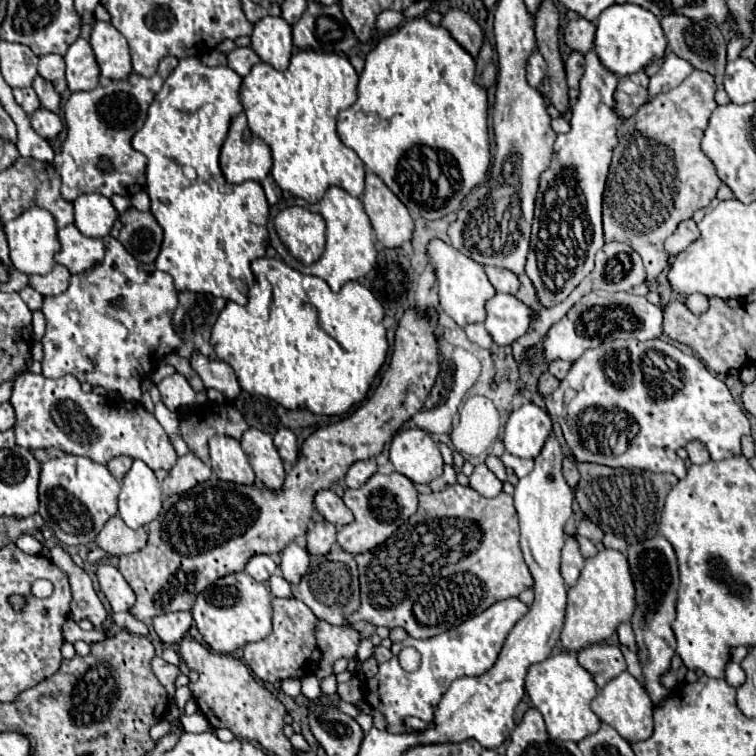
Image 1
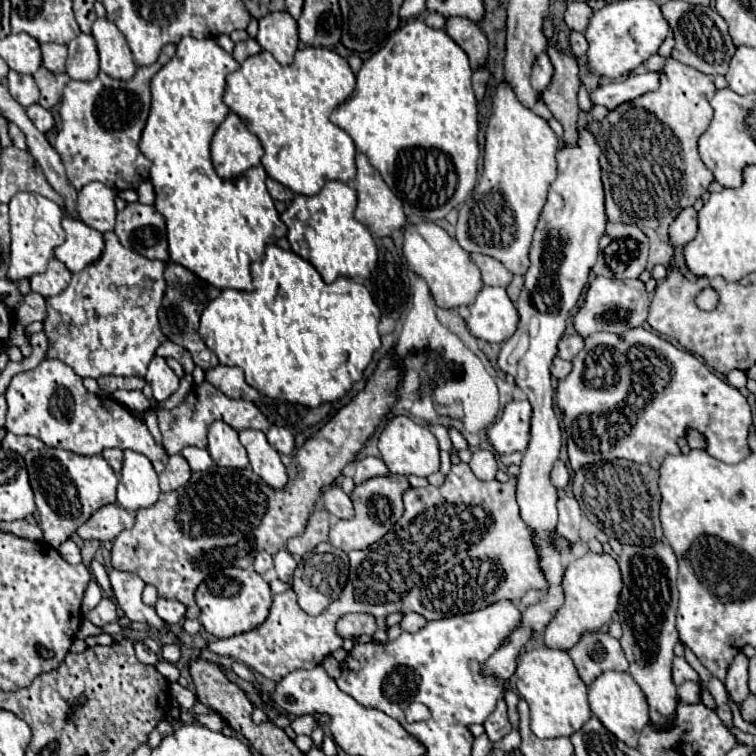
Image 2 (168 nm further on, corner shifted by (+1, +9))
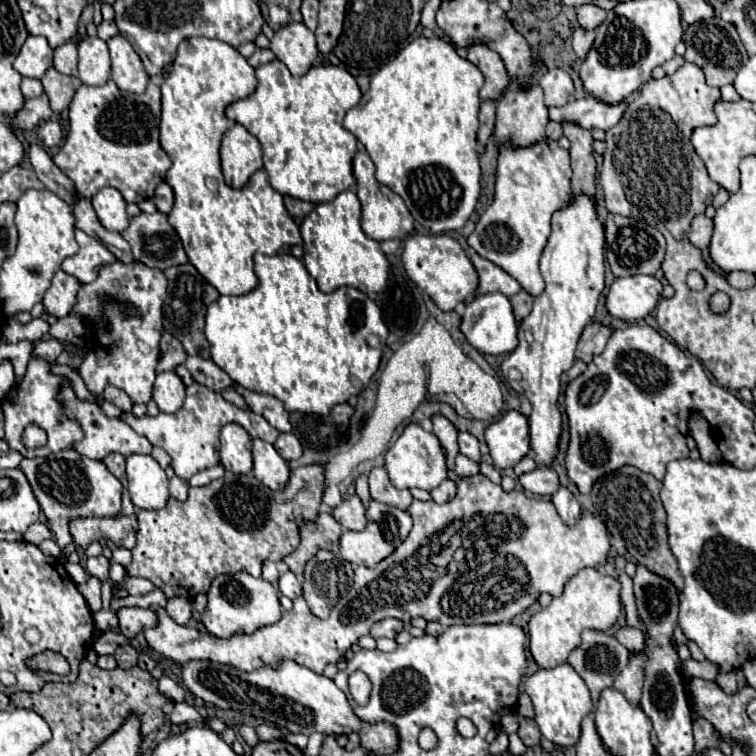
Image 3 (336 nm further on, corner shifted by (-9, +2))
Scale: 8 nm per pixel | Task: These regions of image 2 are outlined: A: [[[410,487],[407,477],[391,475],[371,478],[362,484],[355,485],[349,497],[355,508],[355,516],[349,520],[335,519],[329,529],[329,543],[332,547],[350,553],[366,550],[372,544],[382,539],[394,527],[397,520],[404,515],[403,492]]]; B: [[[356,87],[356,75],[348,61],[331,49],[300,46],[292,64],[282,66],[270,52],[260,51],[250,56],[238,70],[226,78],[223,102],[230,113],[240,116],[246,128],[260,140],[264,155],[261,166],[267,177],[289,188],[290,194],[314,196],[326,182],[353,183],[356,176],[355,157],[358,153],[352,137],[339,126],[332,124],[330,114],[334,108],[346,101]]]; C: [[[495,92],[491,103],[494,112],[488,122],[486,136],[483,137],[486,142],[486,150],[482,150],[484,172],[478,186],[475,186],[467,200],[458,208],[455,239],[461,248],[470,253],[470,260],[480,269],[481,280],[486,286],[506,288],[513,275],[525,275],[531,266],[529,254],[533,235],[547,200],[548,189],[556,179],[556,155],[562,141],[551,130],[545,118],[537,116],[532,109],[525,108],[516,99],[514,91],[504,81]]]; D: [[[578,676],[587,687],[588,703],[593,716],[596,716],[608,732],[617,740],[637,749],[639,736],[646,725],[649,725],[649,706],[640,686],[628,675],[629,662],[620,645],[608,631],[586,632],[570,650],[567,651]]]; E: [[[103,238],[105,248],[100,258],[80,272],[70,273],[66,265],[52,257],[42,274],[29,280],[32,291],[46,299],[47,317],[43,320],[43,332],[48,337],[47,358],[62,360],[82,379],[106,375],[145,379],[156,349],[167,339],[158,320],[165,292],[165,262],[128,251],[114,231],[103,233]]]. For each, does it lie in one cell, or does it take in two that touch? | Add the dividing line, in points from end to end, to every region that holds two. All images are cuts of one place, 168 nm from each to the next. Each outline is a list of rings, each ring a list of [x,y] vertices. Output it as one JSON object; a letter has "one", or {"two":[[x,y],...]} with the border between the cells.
{"A":"one","B":"one","C":{"two":[[470,253],[479,252],[495,257],[512,275]]},"D":{"two":[[627,671],[602,671],[588,687]]},"E":{"two":[[72,273],[67,286],[60,293],[51,295],[46,299]]}}

